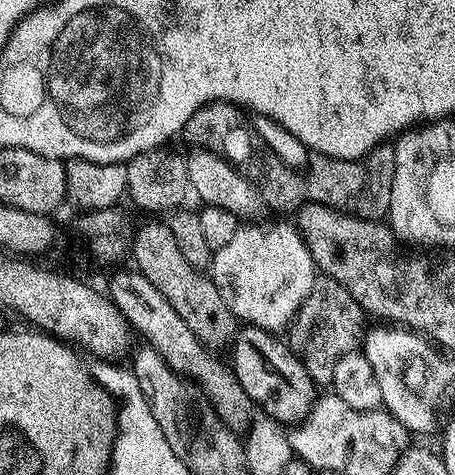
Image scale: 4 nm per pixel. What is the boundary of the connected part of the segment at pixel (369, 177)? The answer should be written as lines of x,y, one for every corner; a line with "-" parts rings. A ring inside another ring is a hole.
390,143
378,144
359,161
337,161
335,157
314,153
304,165
306,174
298,181
299,202
323,205
350,219
382,221
390,212
395,167
396,155

